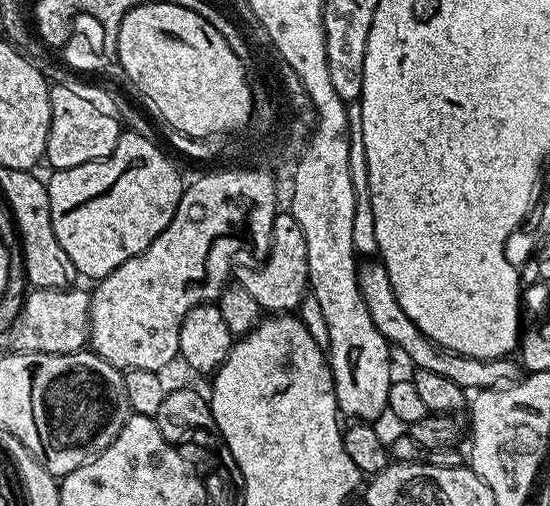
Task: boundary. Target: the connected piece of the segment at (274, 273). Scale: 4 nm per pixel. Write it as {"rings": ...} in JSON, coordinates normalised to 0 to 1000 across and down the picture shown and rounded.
{"rings":[[[509,419],[498,429],[496,462],[487,472],[491,504],[471,542],[438,543],[436,555],[451,579],[465,591],[471,615],[491,621],[535,617],[549,603],[560,579],[560,482],[553,482],[553,458],[545,443],[524,419]]]}

